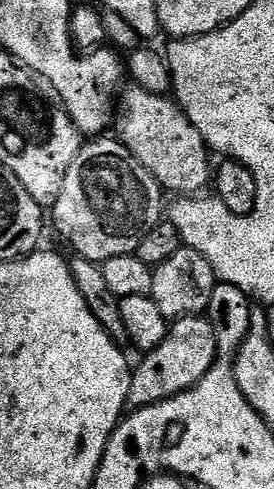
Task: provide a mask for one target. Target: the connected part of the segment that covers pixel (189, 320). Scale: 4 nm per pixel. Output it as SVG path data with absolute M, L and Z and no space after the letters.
M193 315L173 320L169 324L164 341L156 349L141 356L142 364L133 368L126 406L130 411L141 407L150 407L154 403L163 403L165 399L176 397L185 391L191 391L204 378L218 358L218 342L210 320Z

